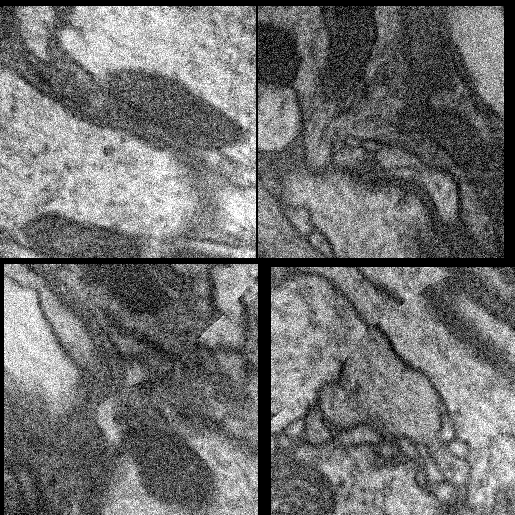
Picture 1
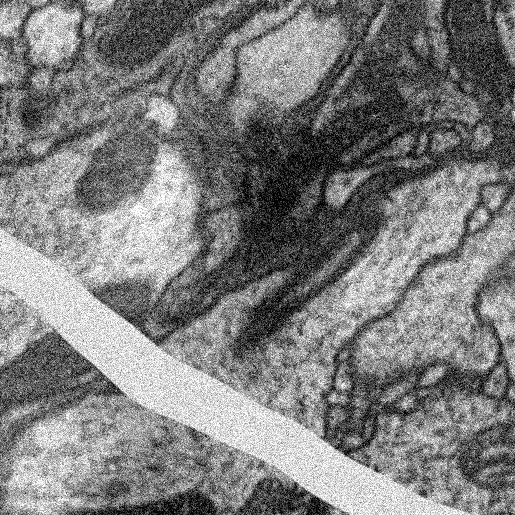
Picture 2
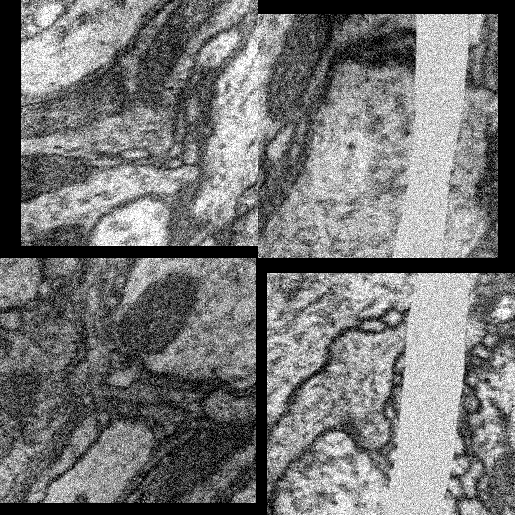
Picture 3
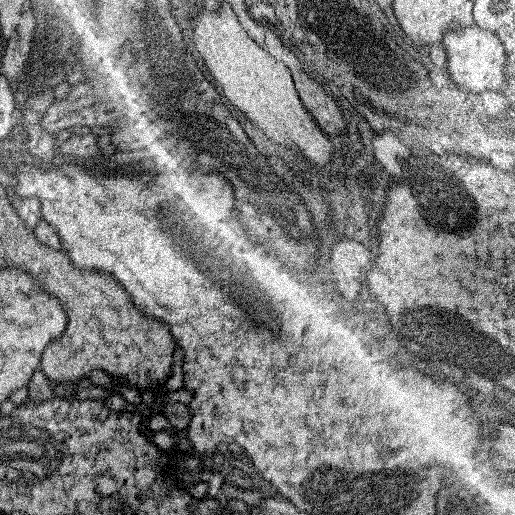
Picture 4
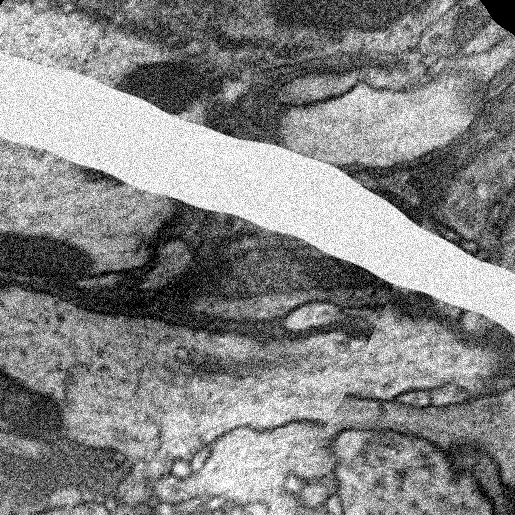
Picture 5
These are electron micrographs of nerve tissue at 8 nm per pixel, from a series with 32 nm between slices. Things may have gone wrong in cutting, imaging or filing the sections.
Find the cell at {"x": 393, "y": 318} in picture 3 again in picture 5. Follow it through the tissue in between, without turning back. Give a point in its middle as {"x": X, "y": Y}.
{"x": 182, "y": 469}

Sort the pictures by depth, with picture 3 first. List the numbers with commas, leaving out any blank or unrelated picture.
3, 5, 1, 4, 2

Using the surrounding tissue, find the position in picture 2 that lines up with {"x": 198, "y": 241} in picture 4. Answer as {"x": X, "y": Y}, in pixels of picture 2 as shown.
{"x": 338, "y": 255}

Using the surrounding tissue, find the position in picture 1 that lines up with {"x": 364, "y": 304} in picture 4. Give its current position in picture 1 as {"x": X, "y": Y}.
{"x": 56, "y": 61}

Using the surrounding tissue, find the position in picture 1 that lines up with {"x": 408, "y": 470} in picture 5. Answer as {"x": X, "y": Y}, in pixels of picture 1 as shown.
{"x": 310, "y": 313}

